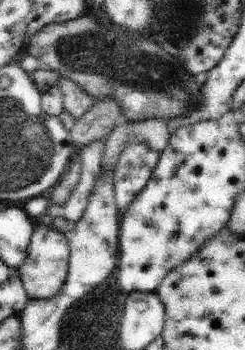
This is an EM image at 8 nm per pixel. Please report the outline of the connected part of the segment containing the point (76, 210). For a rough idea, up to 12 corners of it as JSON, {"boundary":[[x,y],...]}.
{"boundary":[[91,142],[81,156],[79,182],[63,204],[71,228],[83,216],[97,178],[105,142]]}

